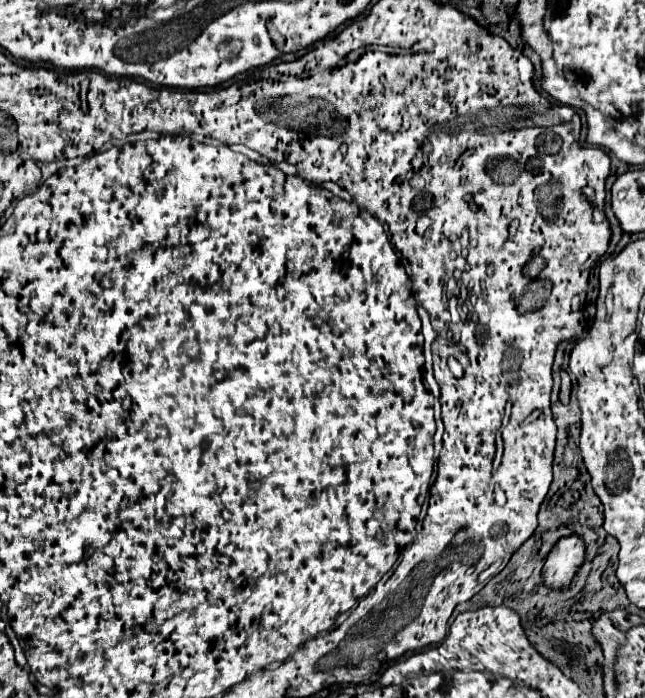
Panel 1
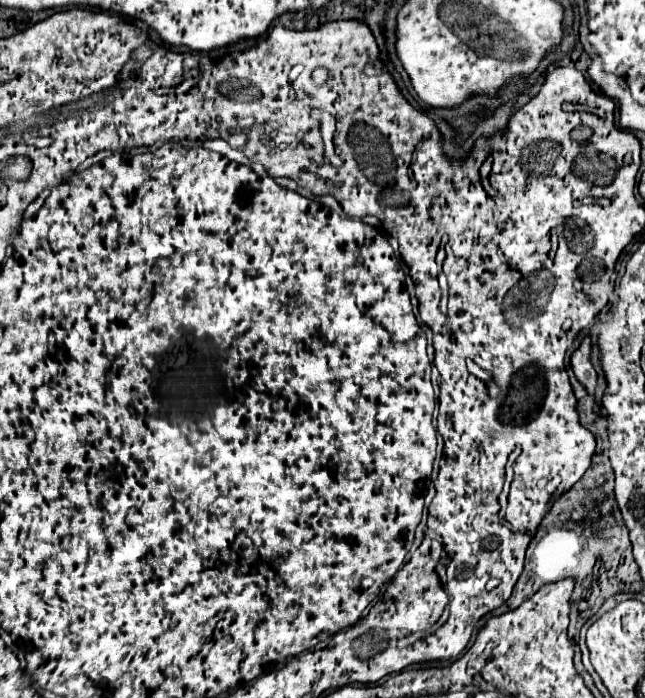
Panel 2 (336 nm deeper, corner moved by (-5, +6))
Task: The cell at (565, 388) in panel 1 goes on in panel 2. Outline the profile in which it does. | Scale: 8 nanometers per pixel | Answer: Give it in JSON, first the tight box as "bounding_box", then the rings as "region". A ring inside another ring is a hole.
{"bounding_box":[570,338,596,396],"region":[[[584,338],[580,346],[574,350],[570,358],[570,368],[574,370],[576,378],[584,384],[586,392],[592,396],[596,390],[596,370],[590,364],[590,338]]]}

